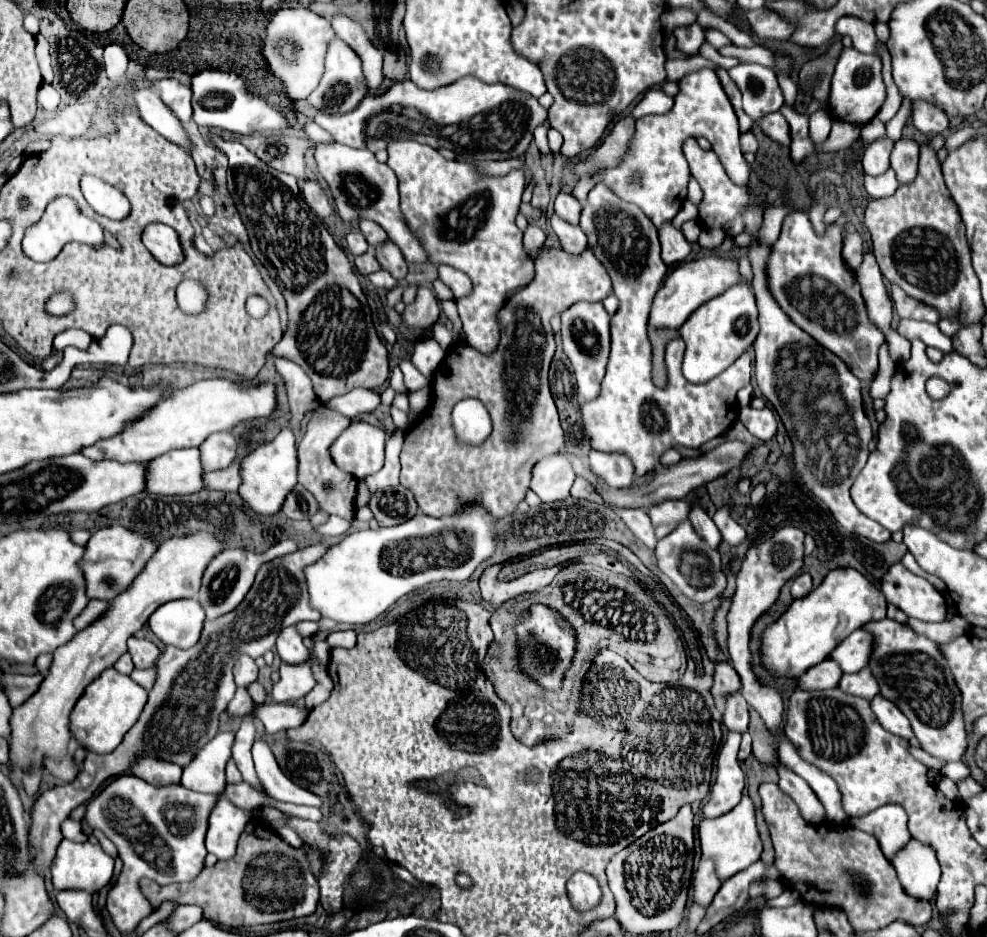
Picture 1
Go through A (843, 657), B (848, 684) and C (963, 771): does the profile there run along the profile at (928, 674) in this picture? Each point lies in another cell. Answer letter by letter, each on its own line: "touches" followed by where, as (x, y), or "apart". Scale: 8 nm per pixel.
A: touches (873, 643)
B: touches (874, 678)
C: touches (954, 761)

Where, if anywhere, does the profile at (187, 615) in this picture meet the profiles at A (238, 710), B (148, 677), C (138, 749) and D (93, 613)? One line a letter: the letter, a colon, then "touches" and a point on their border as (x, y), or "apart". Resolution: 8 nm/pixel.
A: apart
B: apart
C: touches (193, 644)
D: apart

